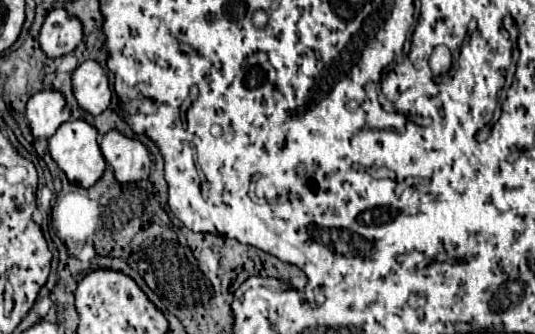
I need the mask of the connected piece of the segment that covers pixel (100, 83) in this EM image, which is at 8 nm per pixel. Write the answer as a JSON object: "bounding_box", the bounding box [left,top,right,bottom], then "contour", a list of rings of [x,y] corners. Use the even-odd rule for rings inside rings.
{"bounding_box":[72,60,112,116],"contour":[[[86,60],[74,70],[72,92],[78,100],[78,106],[92,116],[102,114],[112,98],[108,78],[94,60]]]}

